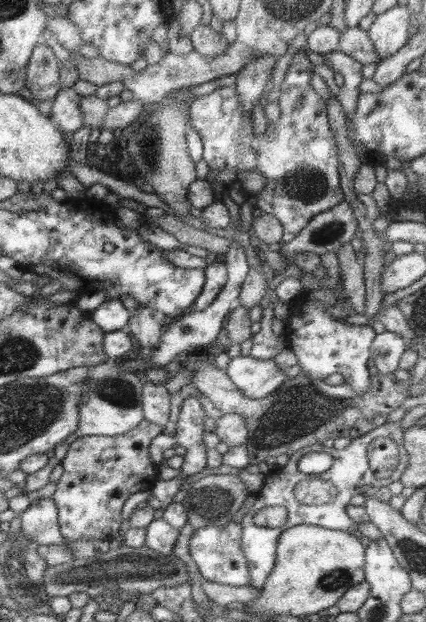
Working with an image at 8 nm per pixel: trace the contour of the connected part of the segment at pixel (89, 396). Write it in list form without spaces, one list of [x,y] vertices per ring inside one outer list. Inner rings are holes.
[[[107,358],[88,368],[88,379],[78,405],[77,429],[58,444],[68,446],[77,437],[84,435],[118,436],[132,430],[143,419],[140,403],[143,383],[140,374],[122,371],[115,359]]]

